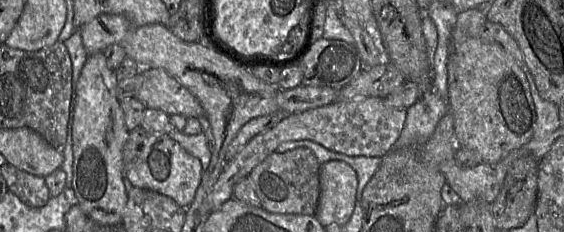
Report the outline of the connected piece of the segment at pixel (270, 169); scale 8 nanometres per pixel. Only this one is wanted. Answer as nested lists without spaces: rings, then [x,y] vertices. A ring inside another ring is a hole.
[[[301,147],[284,153],[272,153],[248,177],[261,201],[261,207],[266,211],[313,216],[320,197],[320,167],[315,154],[309,148]]]

